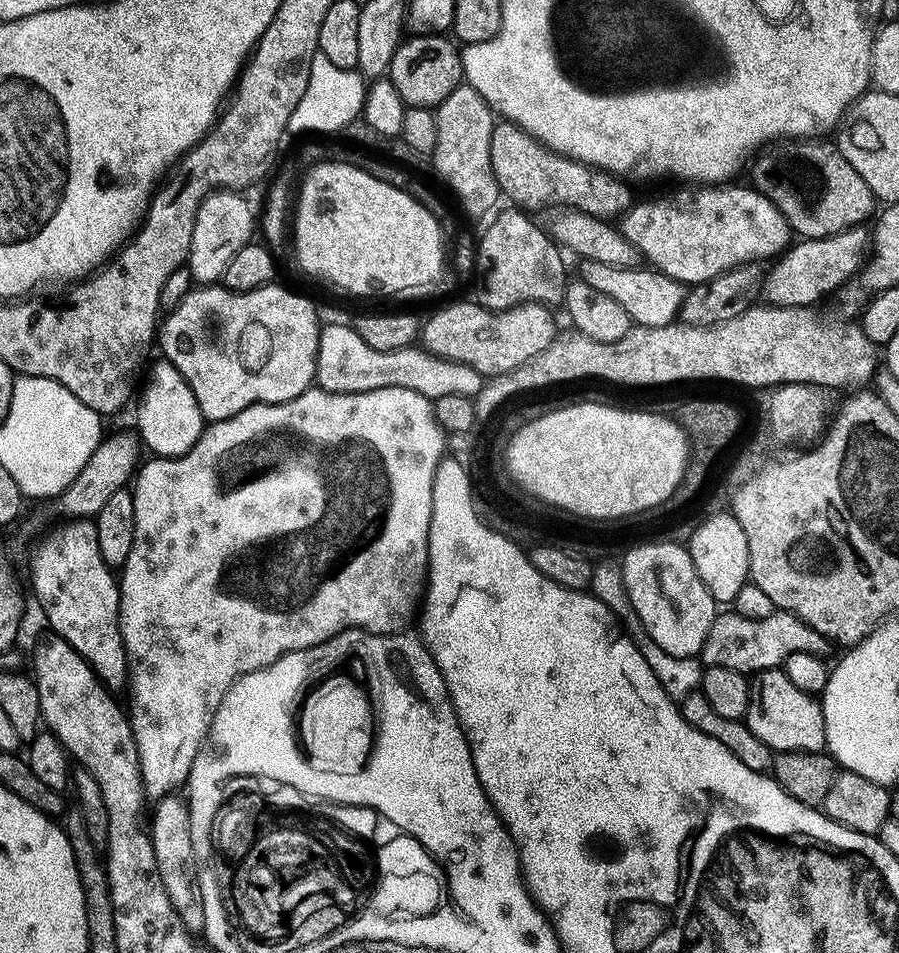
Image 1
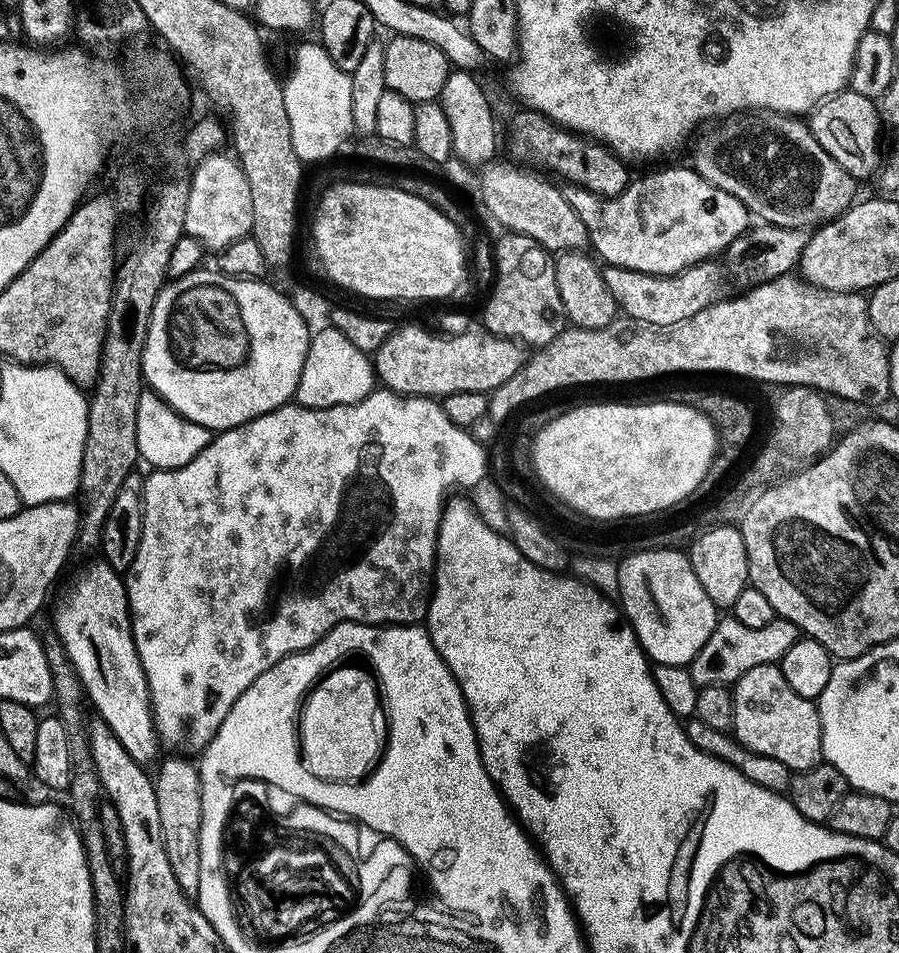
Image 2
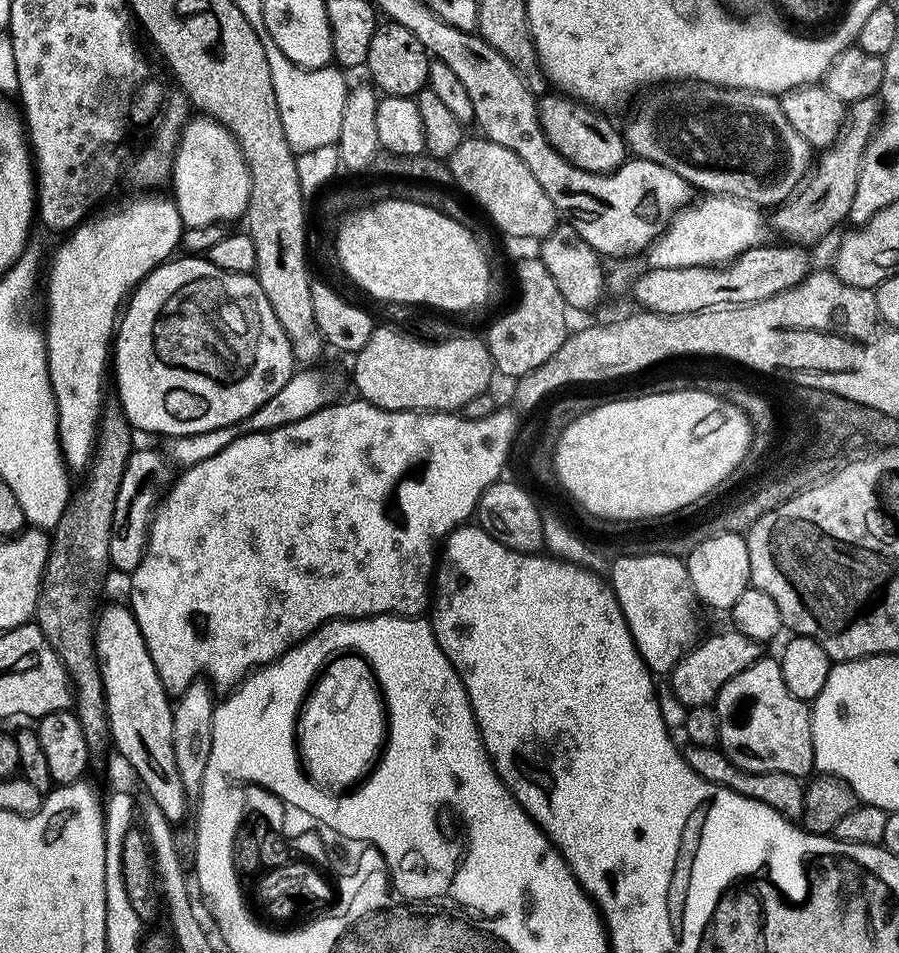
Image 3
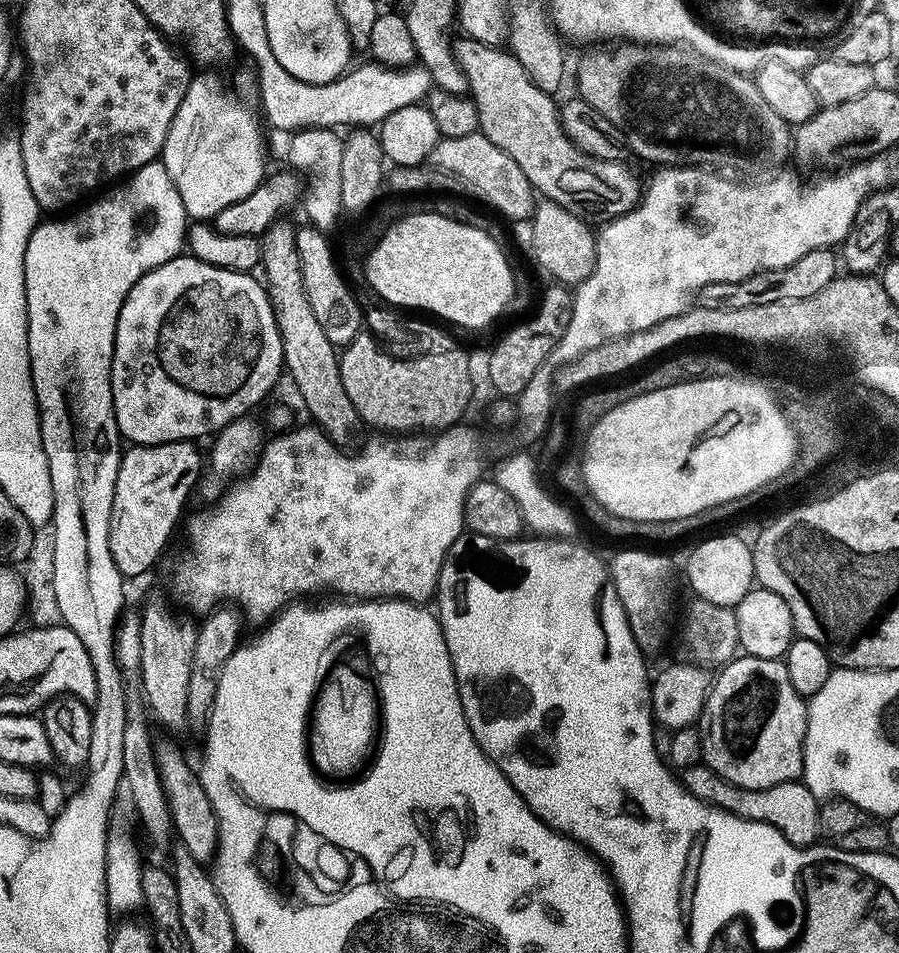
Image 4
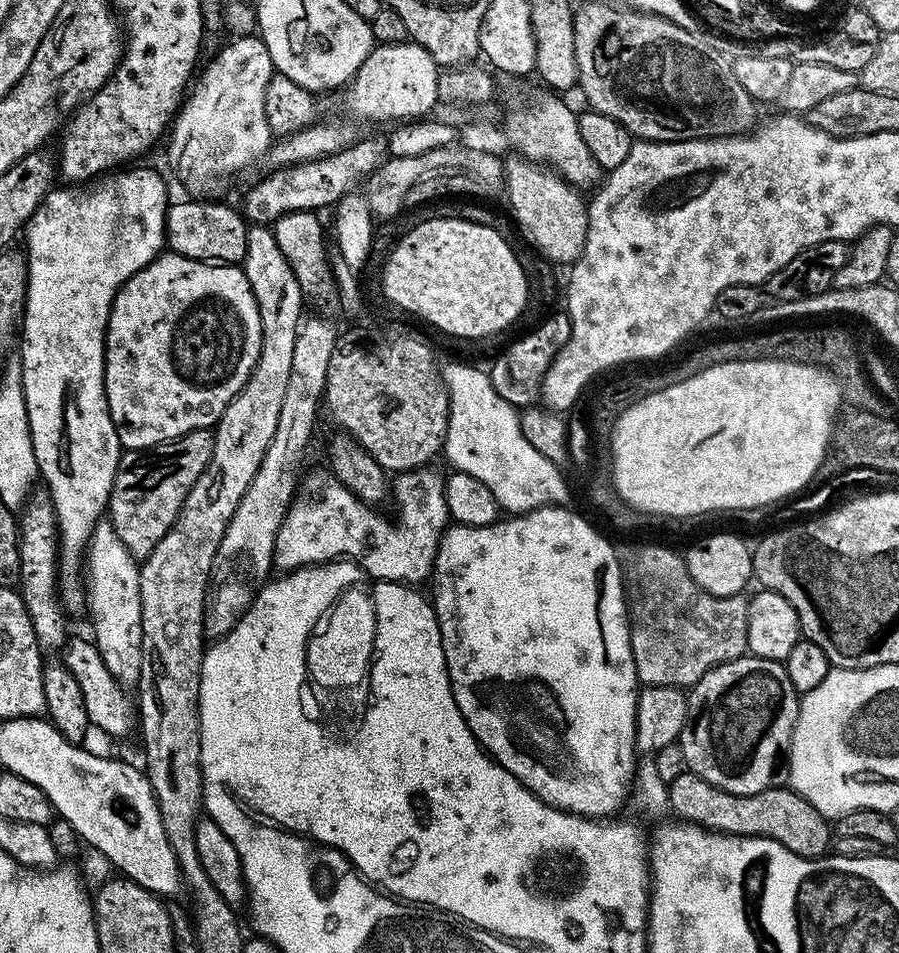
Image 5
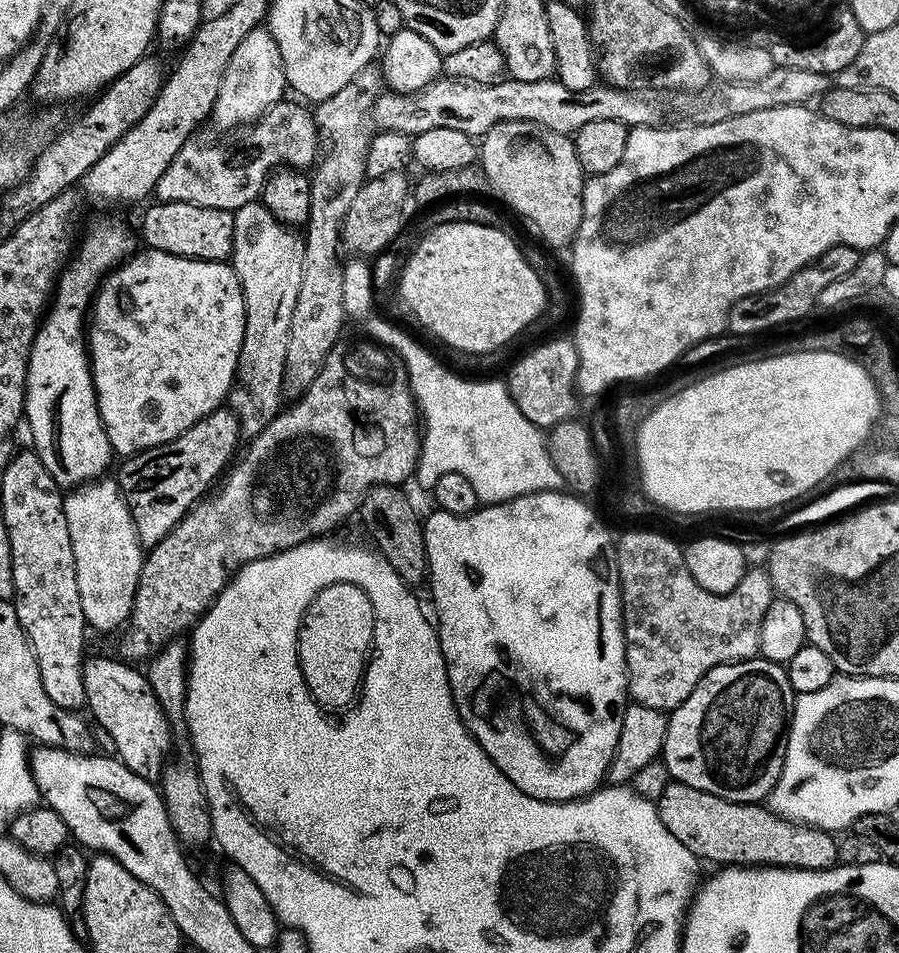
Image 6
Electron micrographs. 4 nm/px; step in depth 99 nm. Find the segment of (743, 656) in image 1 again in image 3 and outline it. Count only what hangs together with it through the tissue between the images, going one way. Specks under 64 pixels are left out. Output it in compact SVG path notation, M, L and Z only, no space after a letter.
M735 630L727 631L716 632L705 640L703 637L672 669L670 673L672 692L688 708L703 704L711 705L719 694L720 688L726 686L726 682L730 682L734 674L746 670L755 660L761 659L761 641L746 638L746 634Z

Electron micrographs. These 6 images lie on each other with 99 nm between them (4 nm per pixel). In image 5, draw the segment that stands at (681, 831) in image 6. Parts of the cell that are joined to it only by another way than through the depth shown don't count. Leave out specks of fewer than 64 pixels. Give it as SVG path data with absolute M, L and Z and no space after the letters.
M686 770L678 774L678 778L674 778L674 782L668 785L668 803L671 811L674 810L680 815L677 817L681 821L697 824L700 828L707 828L714 832L726 832L730 836L765 836L786 846L786 850L802 858L816 860L820 856L829 855L831 848L828 847L831 846L832 840L834 841L834 828L828 819L818 814L818 810L814 810L814 806L810 806L806 798L802 798L788 786L777 786L753 796L735 796L729 792L723 792L721 788L710 786L710 782Z

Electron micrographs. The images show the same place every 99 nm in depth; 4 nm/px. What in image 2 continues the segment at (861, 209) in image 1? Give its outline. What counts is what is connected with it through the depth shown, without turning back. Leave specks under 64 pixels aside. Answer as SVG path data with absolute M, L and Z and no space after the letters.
M749 110L723 117L709 128L712 128L709 132L701 131L695 137L697 140L692 148L691 167L696 169L699 176L706 178L706 182L718 186L718 190L726 190L734 198L740 199L749 213L753 217L761 216L759 219L765 224L777 224L793 230L812 230L827 224L829 220L838 219L857 199L856 177L834 162L834 158L830 158L822 146L818 146L818 138L814 138L803 119L783 112Z

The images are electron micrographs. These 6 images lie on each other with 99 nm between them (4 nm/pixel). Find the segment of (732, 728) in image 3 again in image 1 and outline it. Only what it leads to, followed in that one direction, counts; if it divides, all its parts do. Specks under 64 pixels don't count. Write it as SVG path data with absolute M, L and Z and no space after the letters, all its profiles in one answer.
M783 667L755 673L751 685L746 723L752 733L772 748L773 753L825 751L828 743L826 722L821 701L817 697L806 694L806 690L798 690L798 686L794 686L794 682L790 682L784 673Z

